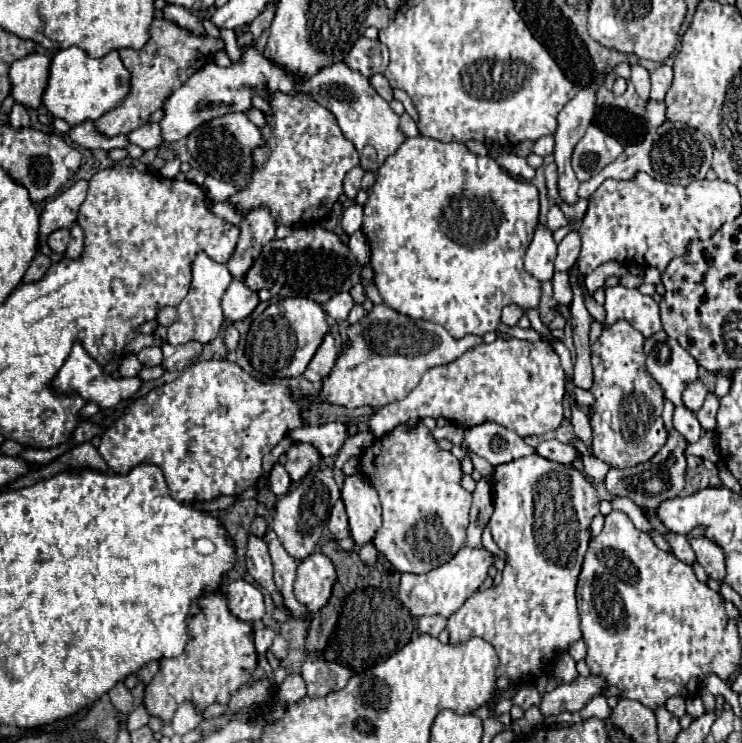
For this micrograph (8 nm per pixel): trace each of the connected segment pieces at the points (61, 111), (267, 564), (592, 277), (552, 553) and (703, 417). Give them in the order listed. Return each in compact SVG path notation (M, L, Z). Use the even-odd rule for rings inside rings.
M70 46L52 58L50 78L42 96L42 104L52 112L54 118L66 120L70 126L80 126L86 120L98 120L110 108L118 106L128 94L128 78L130 74L122 66L116 50L102 58L90 58L82 48Z
M250 534L250 538L248 538L248 550L246 550L246 566L248 566L248 574L260 586L264 586L272 594L276 606L282 608L282 598L276 592L274 580L272 580L272 562L270 562L268 544L264 542L264 538L258 538L258 536Z
M606 262L602 266L598 266L592 274L586 276L586 290L590 296L594 296L594 292L598 288L604 288L604 282L608 276L616 274L616 276L624 276L628 272L628 268L624 264L618 264L618 262Z
M532 454L532 456L524 456L524 458L518 458L518 460L512 460L510 464L500 464L494 468L494 474L492 474L492 480L494 480L494 514L490 518L490 532L492 532L492 538L494 542L506 552L508 560L506 560L506 568L502 572L502 582L494 588L488 588L484 592L478 592L478 594L472 594L464 606L460 610L456 610L450 618L448 618L448 630L450 630L450 642L452 644L460 644L460 642L466 642L468 638L474 638L474 636L480 636L484 640L488 640L496 652L498 652L498 658L500 658L500 666L498 666L498 676L508 676L512 680L530 680L530 674L532 676L540 676L542 674L542 662L550 662L554 660L554 656L560 652L560 650L568 650L568 646L576 640L582 638L582 632L580 632L580 616L578 616L578 608L576 608L576 578L580 574L580 566L582 566L582 558L586 554L586 548L588 548L588 542L590 542L590 522L592 518L598 514L598 508L600 508L600 498L598 498L598 492L596 488L592 486L592 482L586 480L586 476L582 472L578 472L574 466L570 464L558 464L558 462L552 462L552 460L546 460L538 454Z
M708 394L704 406L696 412L696 418L698 418L698 422L702 424L702 430L704 430L704 432L710 432L710 430L716 428L716 412L718 412L718 404L720 404L718 398L716 398L714 394Z

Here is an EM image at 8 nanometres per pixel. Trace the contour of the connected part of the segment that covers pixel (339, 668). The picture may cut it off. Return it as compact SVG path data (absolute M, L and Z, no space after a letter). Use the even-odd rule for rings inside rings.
M308 658L302 664L302 678L308 686L308 696L328 696L330 692L342 690L354 672L338 662L328 662L324 658Z

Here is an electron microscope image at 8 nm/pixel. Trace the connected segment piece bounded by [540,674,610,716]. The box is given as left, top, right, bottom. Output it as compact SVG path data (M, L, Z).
M590 674L588 678L578 676L570 684L560 684L556 690L542 696L540 710L544 716L560 714L560 712L578 712L582 710L594 696L604 694L610 688L602 676Z

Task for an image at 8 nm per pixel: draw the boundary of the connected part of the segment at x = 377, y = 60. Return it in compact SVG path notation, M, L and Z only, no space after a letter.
M364 36L356 40L344 62L350 68L362 72L366 78L372 78L374 74L386 70L386 62L382 58L382 44L378 40L368 40Z

